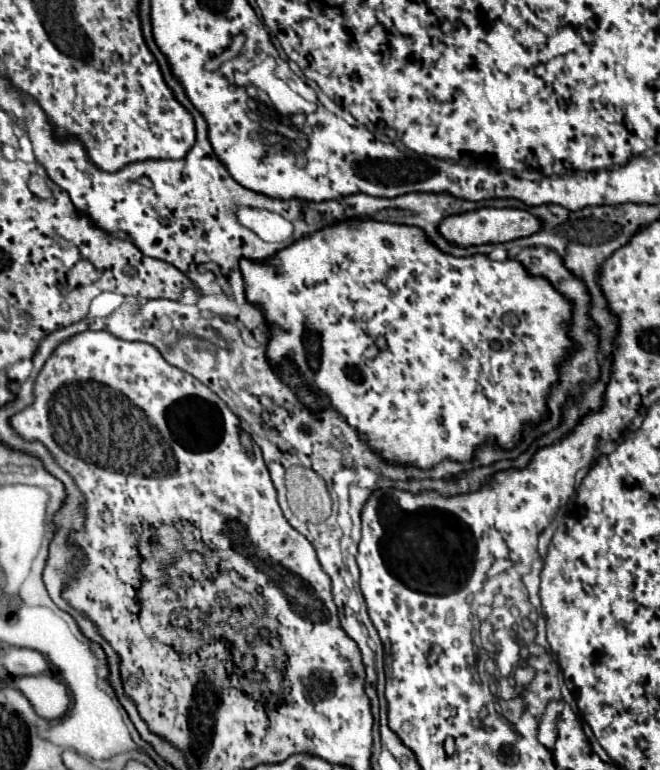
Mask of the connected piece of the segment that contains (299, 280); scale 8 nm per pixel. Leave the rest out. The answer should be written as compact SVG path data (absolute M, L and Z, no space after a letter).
M347 218L295 240L291 246L279 250L267 260L241 258L239 266L245 280L247 302L259 306L263 312L269 332L267 360L277 370L281 380L291 386L291 390L309 408L309 412L319 414L327 408L337 410L347 420L347 424L361 434L369 450L373 450L393 466L415 466L421 470L429 470L443 460L471 462L471 458L475 456L475 448L489 442L495 442L501 450L513 450L521 440L525 426L537 426L549 418L549 390L559 384L559 368L577 348L577 344L569 336L573 302L567 300L545 276L527 272L527 268L519 260L511 258L497 262L485 254L473 254L467 258L451 256L447 252L441 252L429 240L425 230L407 224L387 224L371 218Z

